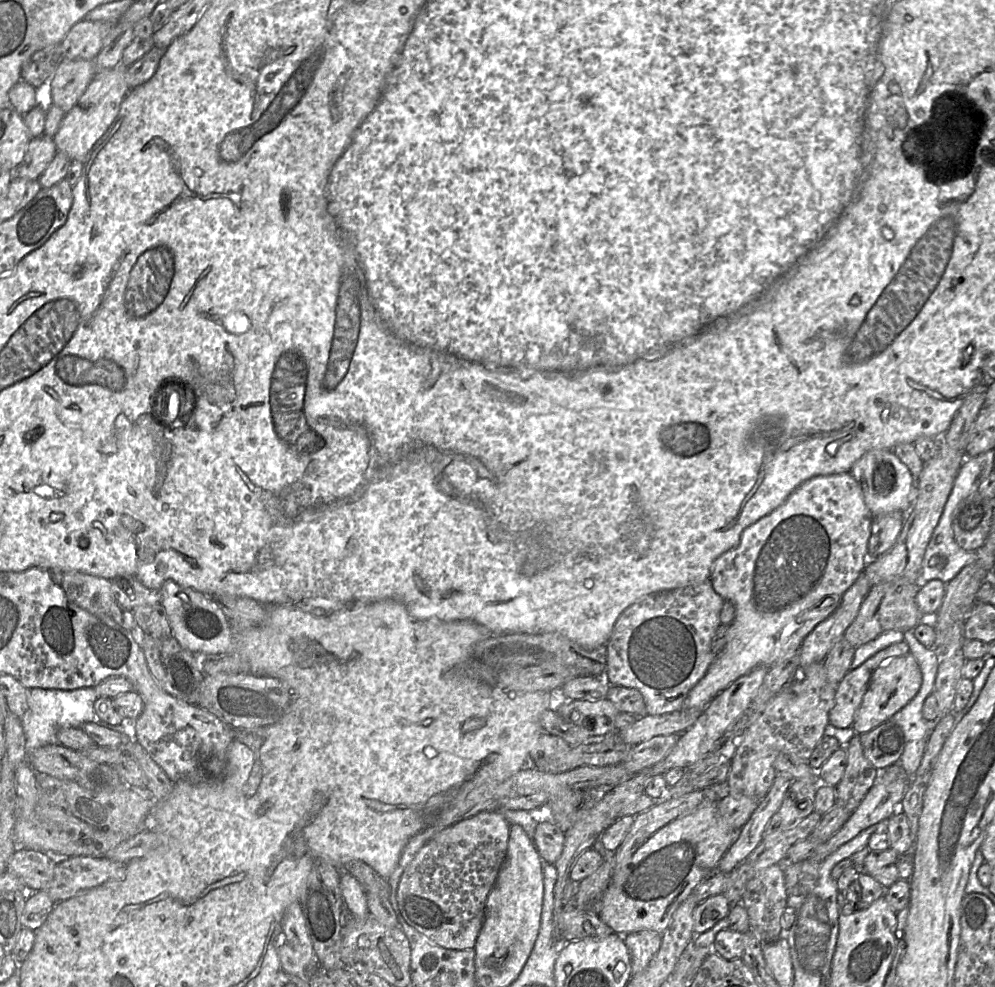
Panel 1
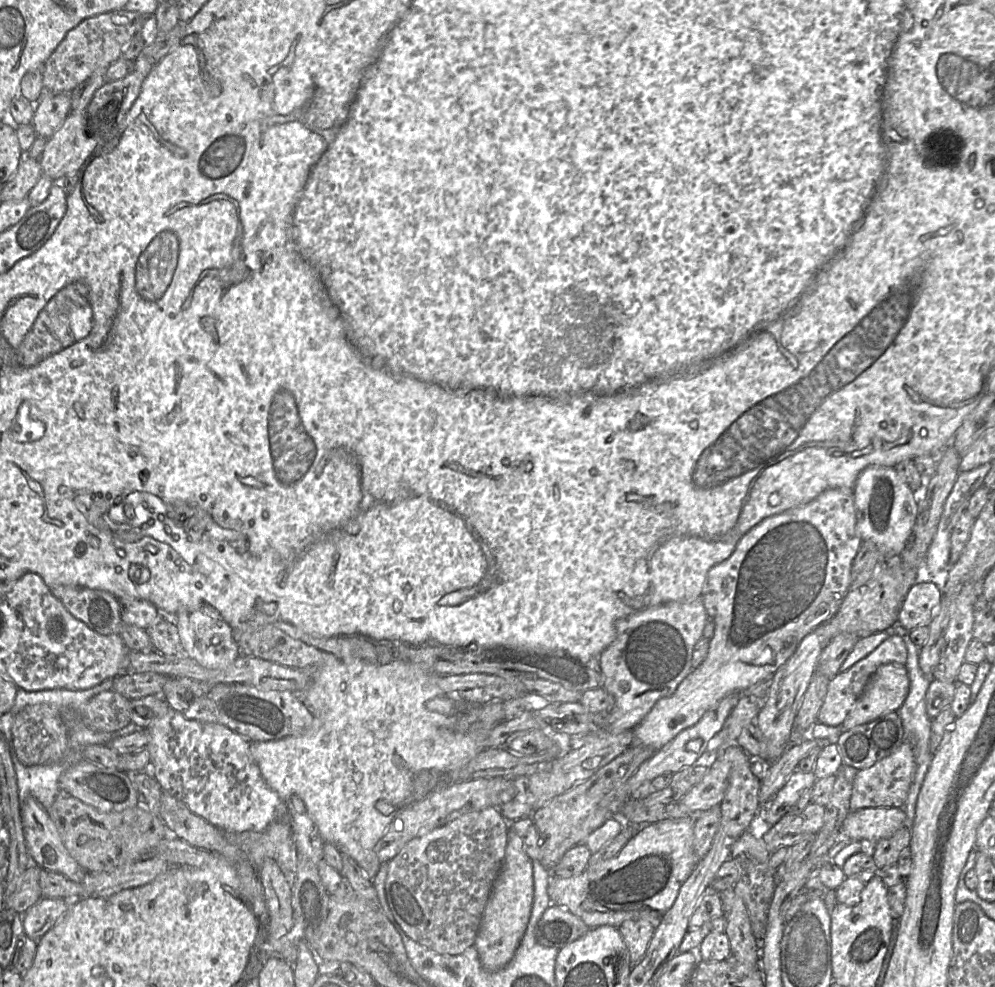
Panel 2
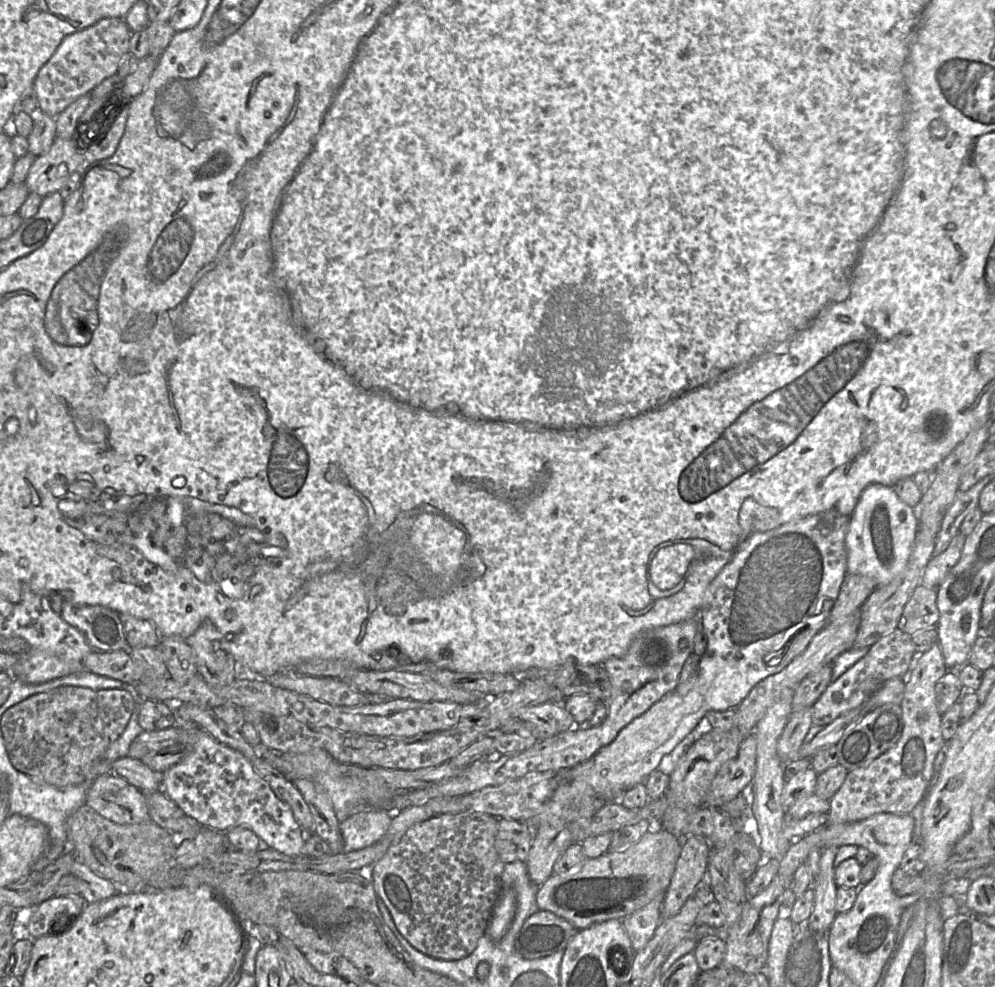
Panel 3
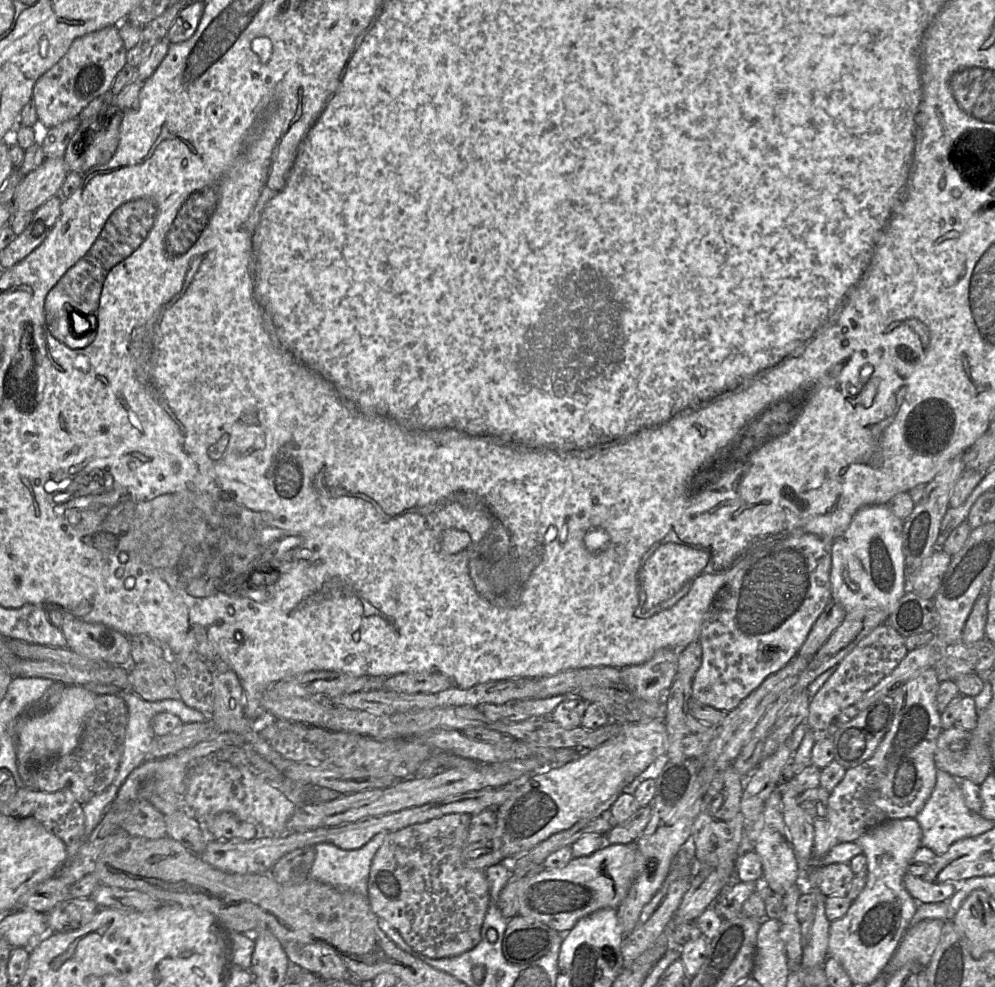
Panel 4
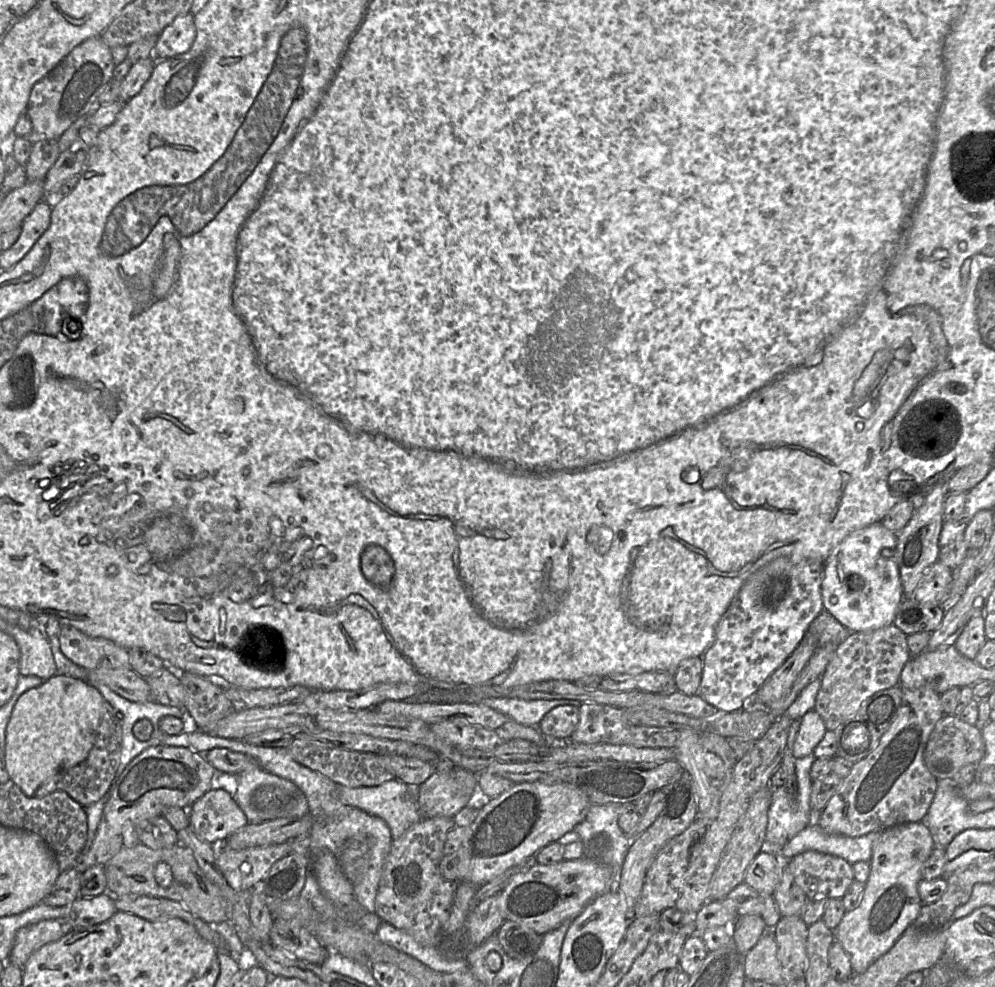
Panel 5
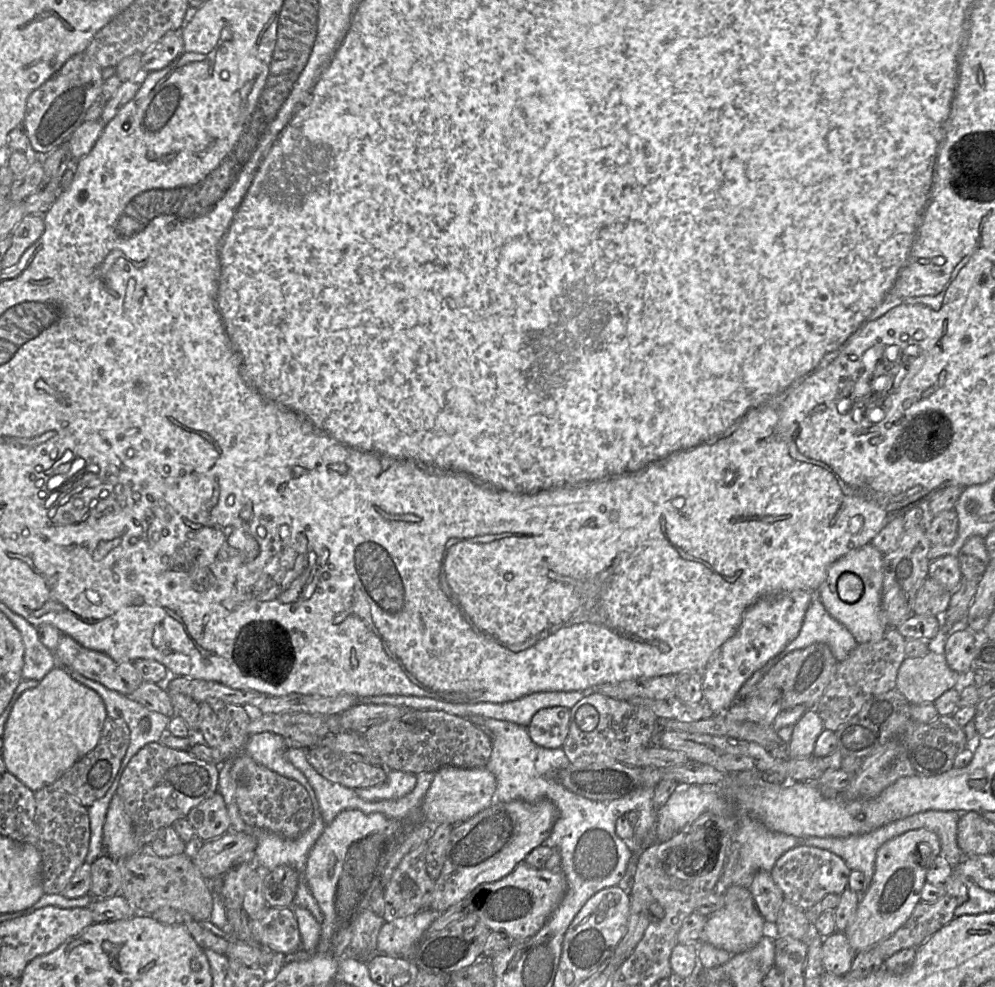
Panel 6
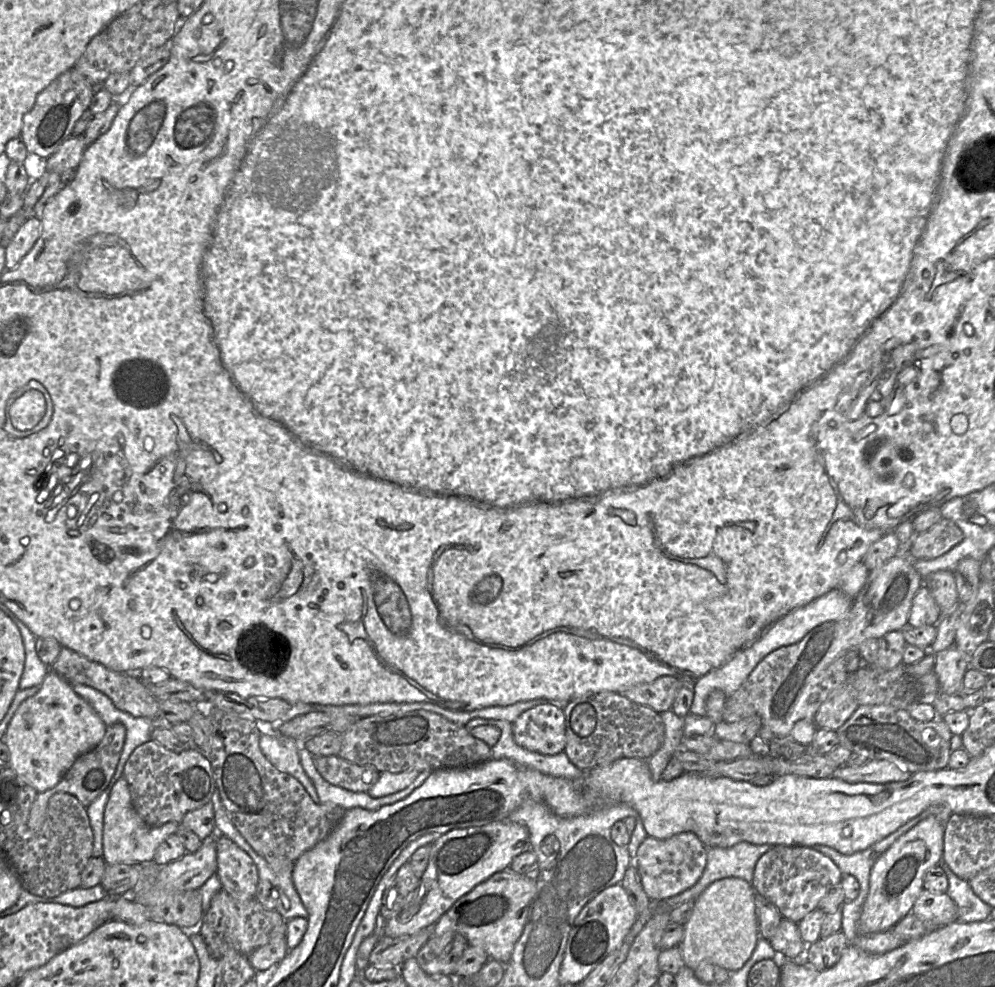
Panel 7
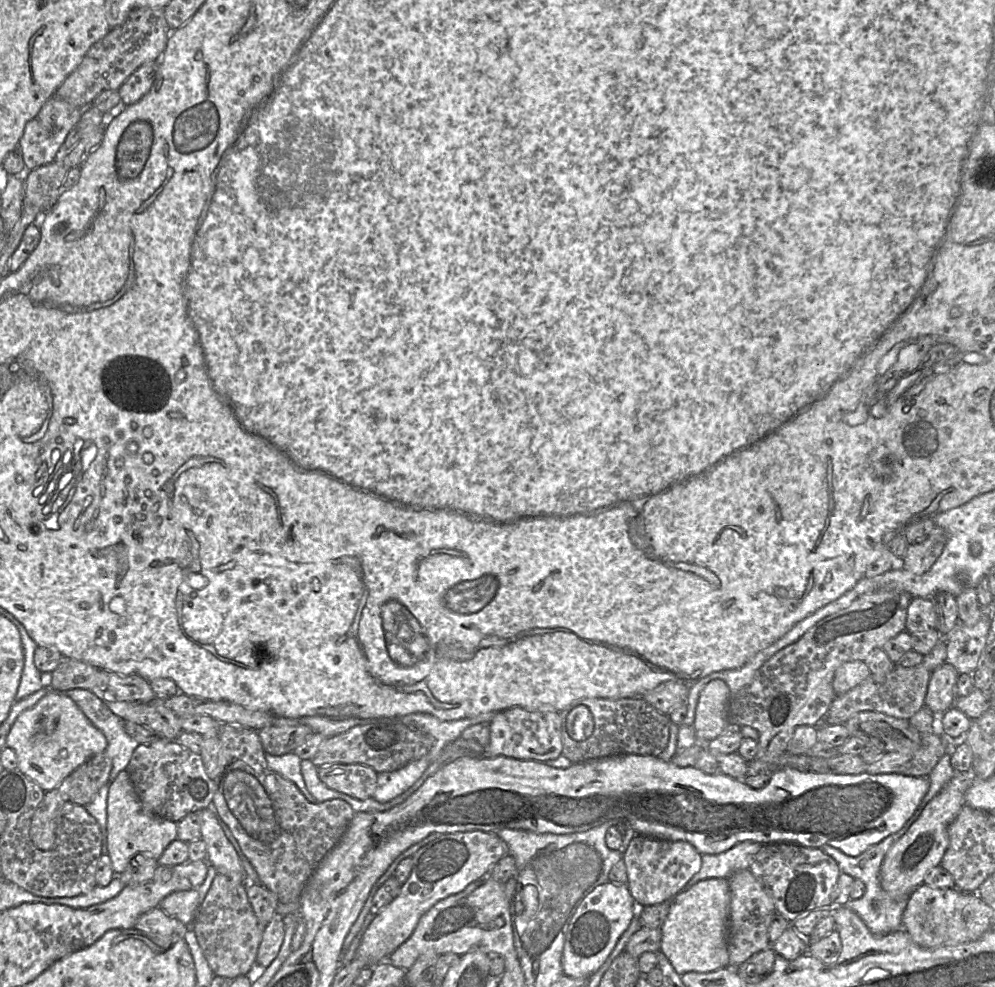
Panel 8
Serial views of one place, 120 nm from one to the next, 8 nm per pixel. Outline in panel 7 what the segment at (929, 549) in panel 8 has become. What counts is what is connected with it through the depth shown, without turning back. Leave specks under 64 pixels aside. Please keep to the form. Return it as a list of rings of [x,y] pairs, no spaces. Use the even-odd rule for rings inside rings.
[[[942,518],[927,531],[915,535],[909,553],[915,560],[932,560],[947,553],[963,540],[962,530],[953,521]]]

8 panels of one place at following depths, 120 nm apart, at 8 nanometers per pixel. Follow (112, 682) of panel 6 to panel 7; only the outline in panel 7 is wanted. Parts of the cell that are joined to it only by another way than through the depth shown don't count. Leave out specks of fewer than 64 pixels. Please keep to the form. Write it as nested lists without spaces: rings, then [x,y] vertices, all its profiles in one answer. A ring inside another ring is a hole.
[[[62,647],[59,656],[49,669],[72,686],[83,684],[102,692],[112,700],[116,708],[134,717],[146,717],[151,720],[158,718],[159,701],[136,674],[110,670],[67,647]]]

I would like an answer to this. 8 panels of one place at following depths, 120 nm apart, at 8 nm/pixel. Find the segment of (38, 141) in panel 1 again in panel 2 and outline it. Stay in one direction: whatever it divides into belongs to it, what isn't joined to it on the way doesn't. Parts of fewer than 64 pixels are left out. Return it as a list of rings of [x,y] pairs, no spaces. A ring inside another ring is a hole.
[[[22,153],[17,171],[3,185],[1,191],[2,202],[24,199],[37,184],[41,176],[42,169],[39,160],[32,159],[28,154]]]

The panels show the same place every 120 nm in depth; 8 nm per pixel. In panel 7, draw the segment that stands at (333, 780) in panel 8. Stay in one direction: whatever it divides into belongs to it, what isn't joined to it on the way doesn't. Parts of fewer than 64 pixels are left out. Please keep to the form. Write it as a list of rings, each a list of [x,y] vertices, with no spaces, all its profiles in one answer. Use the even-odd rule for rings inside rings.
[[[339,756],[314,757],[315,767],[328,783],[351,792],[368,792],[380,778],[372,766],[360,766]]]

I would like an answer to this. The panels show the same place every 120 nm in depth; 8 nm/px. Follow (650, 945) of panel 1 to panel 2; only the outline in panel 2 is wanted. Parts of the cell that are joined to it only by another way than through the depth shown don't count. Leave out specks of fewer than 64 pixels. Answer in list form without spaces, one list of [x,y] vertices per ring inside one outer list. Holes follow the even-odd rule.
[[[647,919],[626,920],[619,931],[628,947],[632,966],[645,956],[656,927]]]

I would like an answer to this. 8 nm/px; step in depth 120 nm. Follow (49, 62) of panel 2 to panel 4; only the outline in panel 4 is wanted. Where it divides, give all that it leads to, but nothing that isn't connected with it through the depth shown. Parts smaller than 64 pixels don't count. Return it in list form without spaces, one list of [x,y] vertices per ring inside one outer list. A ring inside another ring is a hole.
[[[108,26],[75,39],[66,54],[36,81],[32,100],[38,122],[46,128],[55,127],[79,113],[95,98],[108,90],[126,64],[127,50],[118,26]]]

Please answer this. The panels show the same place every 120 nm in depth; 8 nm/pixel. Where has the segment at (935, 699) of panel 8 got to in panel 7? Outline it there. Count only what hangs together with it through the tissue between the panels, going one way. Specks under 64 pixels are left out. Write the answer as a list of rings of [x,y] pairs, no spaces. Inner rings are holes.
[[[954,645],[936,654],[934,672],[938,678],[940,692],[961,693],[970,658]]]

